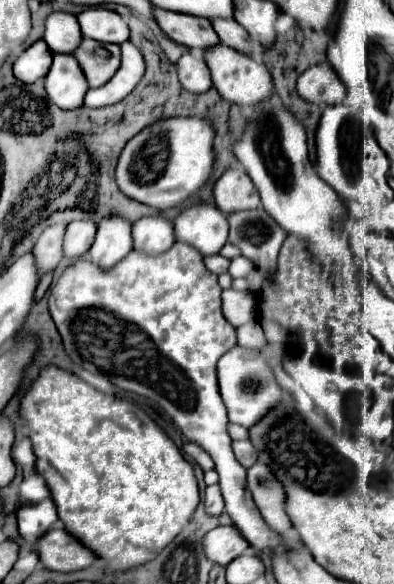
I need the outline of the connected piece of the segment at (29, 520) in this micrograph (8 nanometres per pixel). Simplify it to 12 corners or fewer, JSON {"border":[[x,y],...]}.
{"border":[[52,498],[18,510],[20,536],[42,538],[58,514]]}

